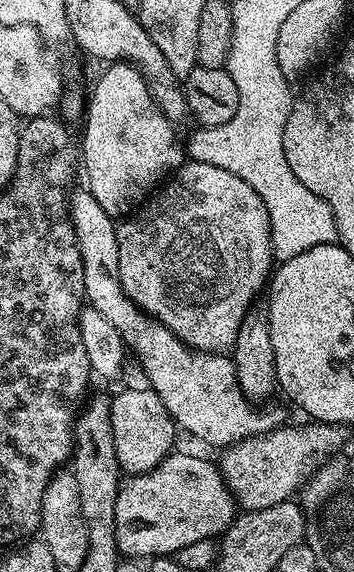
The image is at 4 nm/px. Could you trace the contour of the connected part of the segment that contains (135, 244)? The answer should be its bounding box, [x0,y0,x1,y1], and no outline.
[116,160,274,353]

